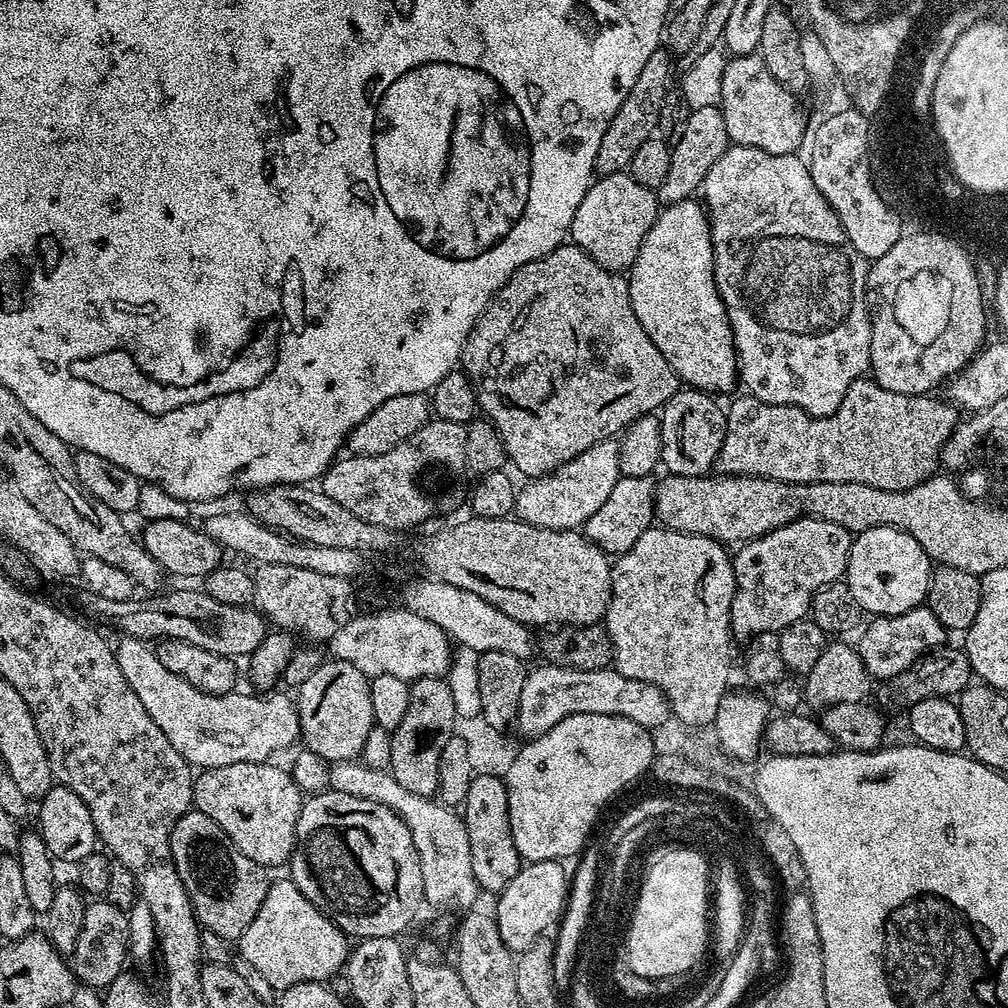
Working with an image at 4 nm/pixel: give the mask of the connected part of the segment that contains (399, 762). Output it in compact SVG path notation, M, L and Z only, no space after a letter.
M423 676L410 684L410 706L402 722L390 734L392 749L388 752L388 764L392 776L410 794L436 796L438 786L438 762L446 742L457 731L458 717L454 710L454 697L450 695L447 679L439 676Z

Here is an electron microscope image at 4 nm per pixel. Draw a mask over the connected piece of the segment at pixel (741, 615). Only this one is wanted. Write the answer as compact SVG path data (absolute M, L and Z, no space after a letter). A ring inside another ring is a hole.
M802 516L778 530L770 530L756 540L741 543L731 557L732 569L736 575L736 593L732 603L733 633L737 637L760 636L763 632L778 634L786 626L805 619L811 613L815 595L847 573L853 539L853 533L834 522Z

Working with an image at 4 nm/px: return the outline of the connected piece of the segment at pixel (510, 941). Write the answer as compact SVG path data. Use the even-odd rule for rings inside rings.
M558 860L525 863L520 873L495 897L494 915L498 922L498 930L502 934L504 945L512 949L513 953L519 954L528 949L565 913L570 876L568 872L564 873L564 867L565 865Z

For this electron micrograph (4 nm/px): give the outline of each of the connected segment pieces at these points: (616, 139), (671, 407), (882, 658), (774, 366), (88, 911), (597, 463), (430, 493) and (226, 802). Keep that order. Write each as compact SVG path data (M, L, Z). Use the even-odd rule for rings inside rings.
M661 46L654 50L654 54L650 54L646 66L642 66L642 74L638 74L630 94L626 94L626 102L622 102L622 106L609 122L606 134L602 134L602 146L598 146L598 158L596 159L596 172L600 176L625 171L628 163L634 158L638 146L642 146L642 142L653 139L659 126L662 106L669 92L674 88L672 64L674 68L673 53L667 47Z
M681 387L664 403L659 413L662 430L660 462L674 476L707 476L720 459L722 442L728 421L725 409L715 395L699 392L697 388Z
M926 606L911 608L906 610L906 614L869 619L863 625L863 630L860 644L858 643L860 663L864 665L869 676L880 682L893 680L895 676L902 674L902 670L909 668L924 653L941 647L945 643L944 636L946 637L942 622L938 622L938 618L934 618L934 614Z
M732 144L710 166L704 179L702 203L712 225L712 249L714 250L714 270L716 289L726 306L728 321L732 327L732 337L736 343L738 359L738 380L745 384L747 395L771 404L789 404L804 408L811 416L830 416L838 410L846 390L853 382L861 379L871 369L870 342L872 341L872 317L870 300L866 295L868 287L869 261L865 260L858 250L846 238L846 230L838 218L838 214L826 202L824 195L814 184L807 163L799 160L799 155L770 154L766 150L758 150L754 146Z
M96 898L85 907L85 917L82 921L82 930L70 955L70 967L77 981L84 988L106 990L125 971L124 963L129 963L128 954L128 913L125 909L114 906L106 898Z
M619 439L603 440L590 446L590 450L582 450L578 458L558 466L553 472L529 479L525 483L528 485L525 488L523 485L516 493L515 515L535 528L559 532L579 529L590 514L606 502L606 497L610 490L614 490L620 477Z
M429 419L418 434L410 434L406 442L398 442L394 450L377 456L353 456L345 455L337 459L332 467L322 477L322 491L338 506L350 510L350 514L358 514L362 522L374 522L374 526L386 526L397 530L412 528L415 524L424 524L451 508L460 504L460 499L465 499L466 484L464 488L464 476L469 475L466 462L466 434L465 425L449 420Z
M237 762L233 765L203 769L192 785L192 803L195 811L214 818L220 829L232 839L232 844L246 858L258 862L266 870L273 870L279 864L289 863L296 846L296 827L302 803L302 791L295 783L291 771L279 768L275 762Z

